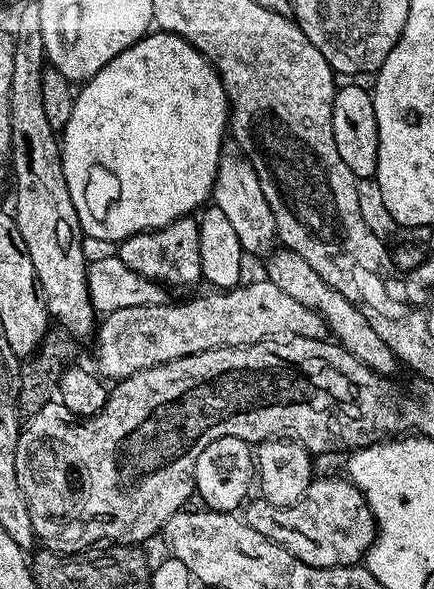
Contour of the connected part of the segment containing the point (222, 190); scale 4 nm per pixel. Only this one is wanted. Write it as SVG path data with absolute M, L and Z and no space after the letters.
M234 140L225 141L224 147L220 149L216 182L212 185L210 198L215 206L222 208L222 213L229 218L234 232L238 232L238 240L245 255L264 253L267 255L273 249L272 242L277 241L274 212L270 212L266 192L262 192L262 184L258 180L258 172L252 167L247 154Z

